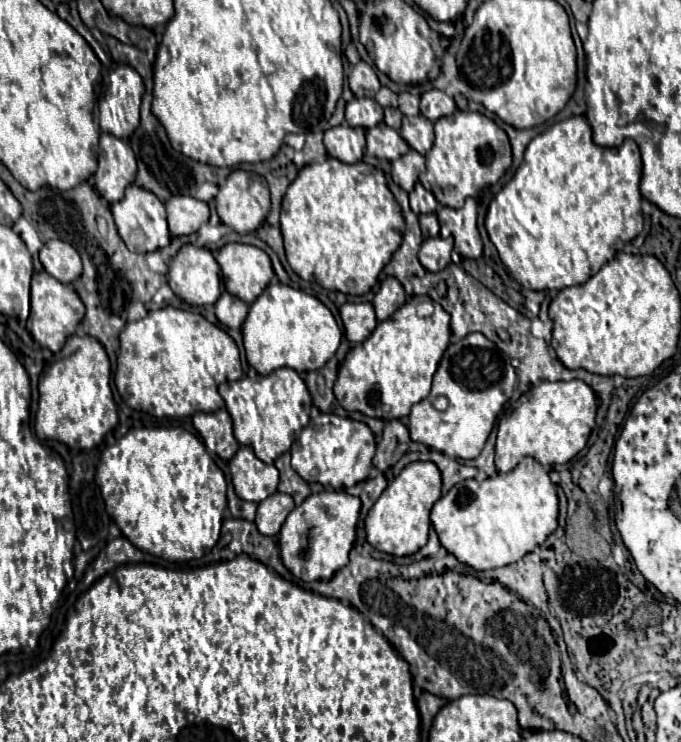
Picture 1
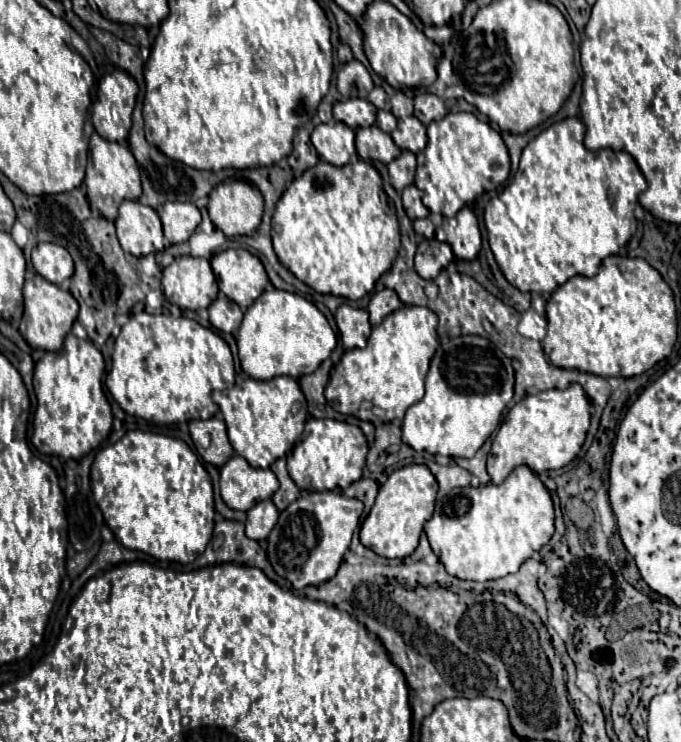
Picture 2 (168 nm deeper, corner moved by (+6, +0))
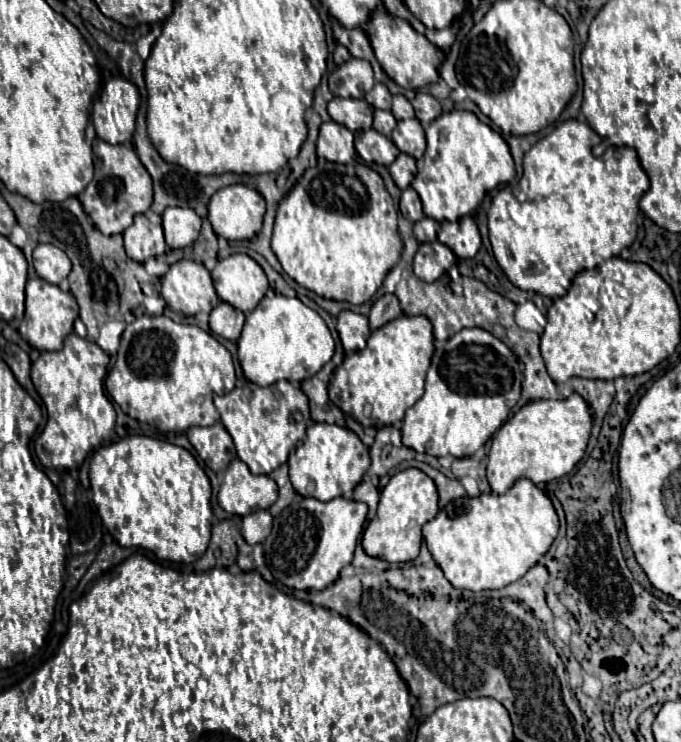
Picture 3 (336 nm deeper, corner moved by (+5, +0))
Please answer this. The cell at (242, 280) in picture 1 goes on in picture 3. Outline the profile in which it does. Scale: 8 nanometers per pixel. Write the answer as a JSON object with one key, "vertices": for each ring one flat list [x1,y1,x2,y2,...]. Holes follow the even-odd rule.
{"vertices":[[246,254,222,258,212,270,212,280,220,300,242,312,252,312,268,290,264,270]]}

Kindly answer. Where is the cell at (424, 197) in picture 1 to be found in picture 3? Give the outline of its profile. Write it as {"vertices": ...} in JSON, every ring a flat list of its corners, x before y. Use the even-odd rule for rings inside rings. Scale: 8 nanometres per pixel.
{"vertices":[[412,187,406,188,402,192,402,198,400,198,400,212,404,214,406,220,410,222,418,222,418,218,422,218,422,204,420,204,420,198,418,194,414,192]]}

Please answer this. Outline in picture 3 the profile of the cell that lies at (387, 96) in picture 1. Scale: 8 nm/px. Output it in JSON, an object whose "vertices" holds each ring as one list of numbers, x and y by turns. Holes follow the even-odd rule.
{"vertices":[[374,84,374,88,366,94,366,102,372,104,374,108,380,110,390,110,390,102,392,102,392,94,388,92,388,88,384,84]]}

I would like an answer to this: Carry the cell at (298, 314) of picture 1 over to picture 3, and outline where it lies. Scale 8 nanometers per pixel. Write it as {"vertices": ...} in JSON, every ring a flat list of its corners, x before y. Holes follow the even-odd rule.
{"vertices":[[268,290,256,310,246,316,246,324,238,340,242,372,258,386,270,386,276,380,302,382,312,378,326,362,330,362,332,356,334,340,324,320,298,298,288,298,274,290]]}

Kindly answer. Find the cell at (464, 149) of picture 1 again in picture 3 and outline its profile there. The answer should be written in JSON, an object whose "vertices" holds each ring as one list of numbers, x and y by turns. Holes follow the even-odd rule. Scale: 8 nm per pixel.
{"vertices":[[452,110,438,116,426,128,426,140,428,148,418,160,418,174,412,188,420,194,428,218,458,222,484,200,488,190,516,176,514,160,504,138,488,124,482,124,472,112]]}

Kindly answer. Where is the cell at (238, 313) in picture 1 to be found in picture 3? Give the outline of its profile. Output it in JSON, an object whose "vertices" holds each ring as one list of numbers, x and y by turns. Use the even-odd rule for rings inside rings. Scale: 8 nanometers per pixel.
{"vertices":[[222,302,210,312,210,330,226,340,236,342,240,338,242,326,244,326,244,314,232,308,230,304]]}

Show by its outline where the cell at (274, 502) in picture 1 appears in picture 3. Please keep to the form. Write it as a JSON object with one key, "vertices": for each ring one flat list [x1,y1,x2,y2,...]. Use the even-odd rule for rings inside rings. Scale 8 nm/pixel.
{"vertices":[[256,510,242,518,242,536,248,544,264,542,272,530,272,516,268,510]]}

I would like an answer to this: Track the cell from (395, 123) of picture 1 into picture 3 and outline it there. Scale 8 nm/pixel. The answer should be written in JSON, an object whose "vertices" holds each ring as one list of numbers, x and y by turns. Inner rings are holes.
{"vertices":[[376,110,374,112,374,130,390,136,394,126,396,126,396,118,392,116,392,112,386,112,386,110]]}

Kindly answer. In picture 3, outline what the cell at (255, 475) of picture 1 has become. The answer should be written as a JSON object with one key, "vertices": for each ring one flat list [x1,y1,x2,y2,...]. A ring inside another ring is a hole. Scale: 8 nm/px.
{"vertices":[[242,460,230,462,218,492,218,504,238,516,268,510,278,498,278,486,270,476,256,476]]}

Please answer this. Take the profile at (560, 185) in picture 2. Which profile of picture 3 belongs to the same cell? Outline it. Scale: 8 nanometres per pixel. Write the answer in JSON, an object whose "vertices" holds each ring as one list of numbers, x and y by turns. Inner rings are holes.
{"vertices":[[568,120,552,134,536,142,524,156,524,176,516,186,502,188,488,210,488,230,494,250,494,258,508,280,522,288,542,296,564,296,572,284,572,278,588,268,596,268,600,262,618,256,622,248,630,246,636,238,638,202,648,190,648,176,638,160,636,150,628,146,608,148,606,154,596,158,592,148,602,138,586,124]]}

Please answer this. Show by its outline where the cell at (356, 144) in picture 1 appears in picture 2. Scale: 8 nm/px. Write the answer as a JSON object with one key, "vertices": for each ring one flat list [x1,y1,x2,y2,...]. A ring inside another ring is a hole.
{"vertices":[[343,122,319,124,311,134,311,142,317,148,319,156,333,166,345,166,357,154,355,130]]}

